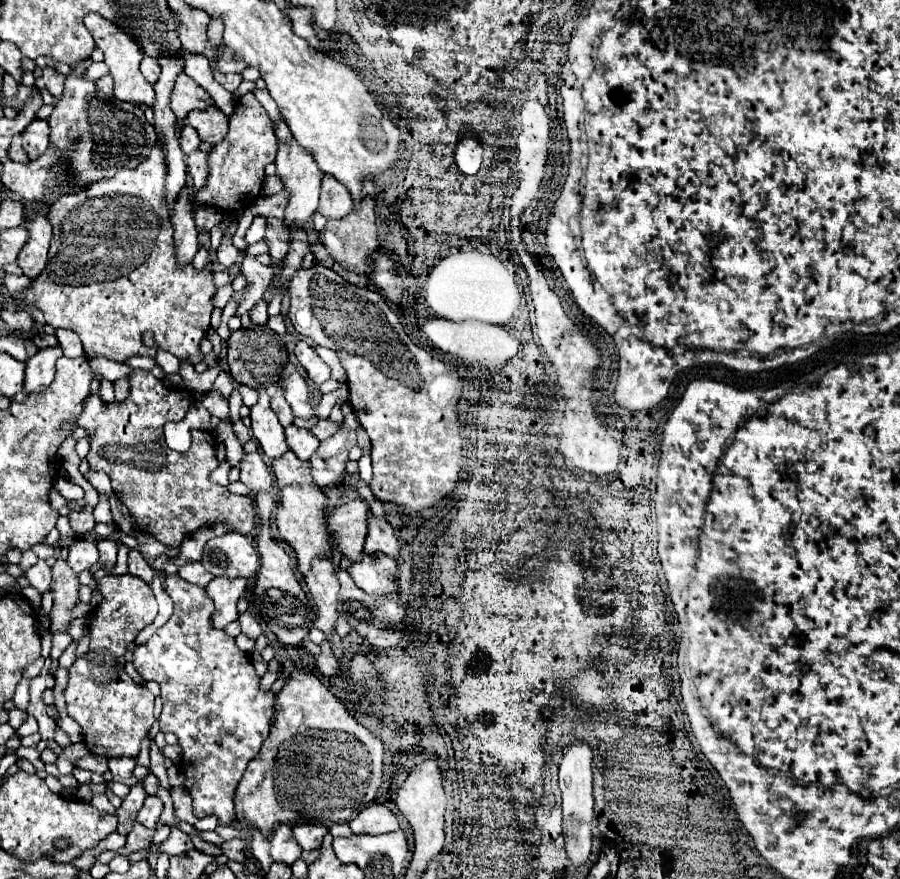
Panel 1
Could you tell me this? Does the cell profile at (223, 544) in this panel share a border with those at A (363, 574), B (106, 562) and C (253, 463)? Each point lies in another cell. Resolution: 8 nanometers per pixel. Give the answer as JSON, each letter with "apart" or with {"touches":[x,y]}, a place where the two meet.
{"A":"apart","B":"apart","C":"apart"}

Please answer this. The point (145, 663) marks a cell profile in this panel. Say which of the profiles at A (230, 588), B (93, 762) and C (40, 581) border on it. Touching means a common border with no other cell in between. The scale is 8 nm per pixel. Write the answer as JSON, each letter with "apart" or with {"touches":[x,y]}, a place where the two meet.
{"A":{"touches":[213,610]},"B":"apart","C":"apart"}

